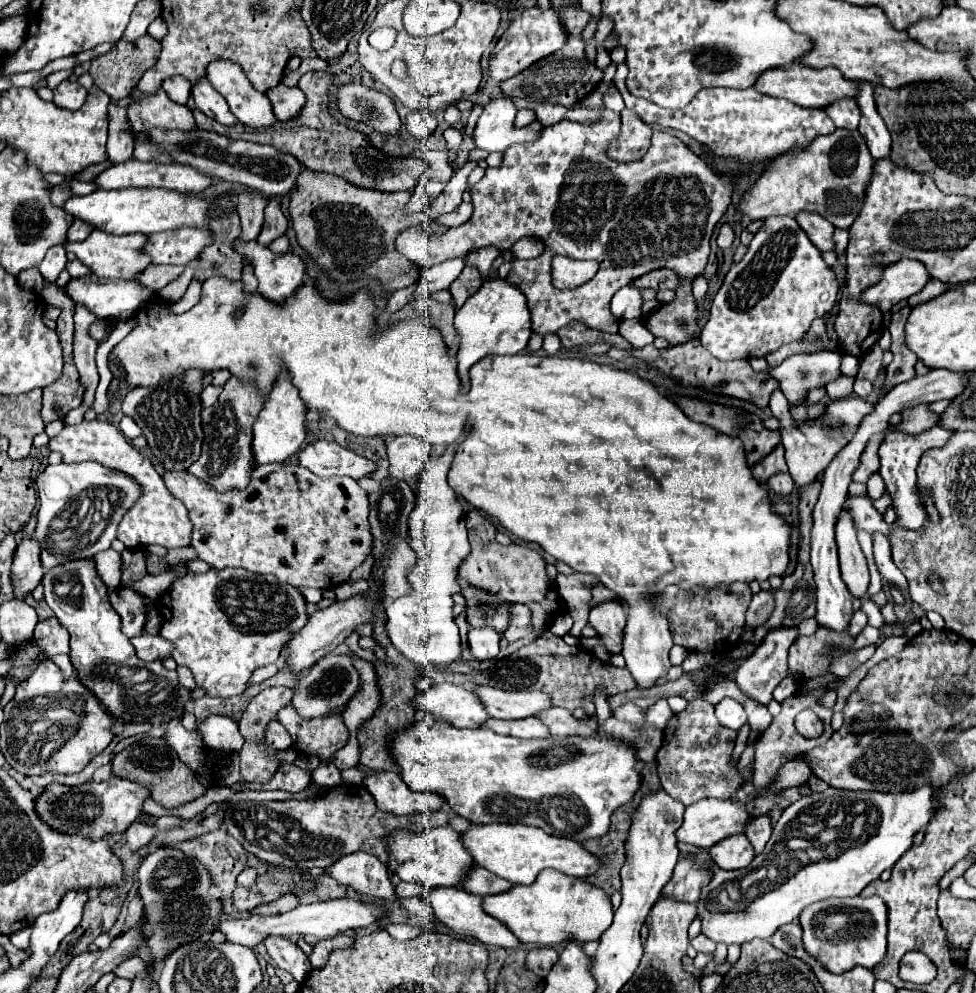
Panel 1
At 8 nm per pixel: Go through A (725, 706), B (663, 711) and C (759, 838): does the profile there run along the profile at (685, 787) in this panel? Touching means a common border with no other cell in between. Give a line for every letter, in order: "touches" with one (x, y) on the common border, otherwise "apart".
A: touches (719, 721)
B: touches (668, 722)
C: apart

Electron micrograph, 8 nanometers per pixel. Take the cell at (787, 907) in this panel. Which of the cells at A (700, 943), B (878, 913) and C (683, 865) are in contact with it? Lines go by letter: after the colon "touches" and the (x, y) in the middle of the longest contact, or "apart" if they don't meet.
A: touches (707, 937)
B: touches (825, 899)
C: touches (706, 884)

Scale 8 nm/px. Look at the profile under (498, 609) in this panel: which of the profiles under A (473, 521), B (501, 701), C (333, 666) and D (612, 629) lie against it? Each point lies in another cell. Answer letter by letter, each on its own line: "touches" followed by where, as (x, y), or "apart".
A: touches (487, 592)
B: apart
C: apart
D: apart

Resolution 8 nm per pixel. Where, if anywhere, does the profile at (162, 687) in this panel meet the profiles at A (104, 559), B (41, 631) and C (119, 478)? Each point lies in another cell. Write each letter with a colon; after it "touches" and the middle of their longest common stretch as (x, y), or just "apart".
A: touches (99, 577)
B: touches (66, 631)
C: touches (67, 561)

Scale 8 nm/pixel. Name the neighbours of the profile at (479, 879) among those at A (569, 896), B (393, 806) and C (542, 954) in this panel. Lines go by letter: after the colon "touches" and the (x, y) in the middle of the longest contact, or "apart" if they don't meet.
A: touches (500, 892)
B: apart
C: apart

